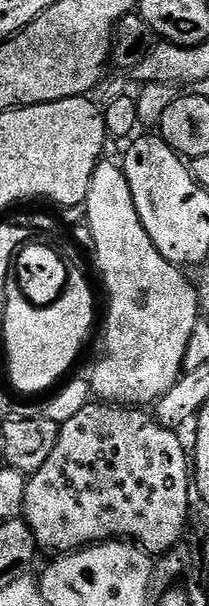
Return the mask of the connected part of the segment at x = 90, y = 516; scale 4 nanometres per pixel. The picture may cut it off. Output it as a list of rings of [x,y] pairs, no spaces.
[[[90,402],[84,406],[83,410],[73,415],[73,418],[59,425],[57,446],[53,446],[53,454],[49,454],[45,466],[41,466],[41,470],[37,470],[29,477],[23,503],[22,519],[26,520],[27,525],[31,527],[31,533],[35,536],[36,545],[40,549],[48,548],[49,551],[55,552],[51,554],[66,554],[105,540],[126,538],[132,542],[138,542],[152,554],[162,554],[170,551],[175,543],[184,539],[183,527],[186,526],[187,516],[189,520],[189,513],[192,511],[189,490],[193,487],[193,476],[189,471],[189,452],[188,449],[187,452],[183,449],[183,440],[178,436],[180,433],[176,429],[166,428],[154,415],[146,416],[143,412],[146,411],[135,406]]]

